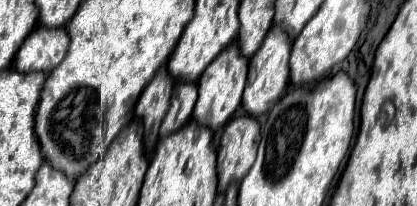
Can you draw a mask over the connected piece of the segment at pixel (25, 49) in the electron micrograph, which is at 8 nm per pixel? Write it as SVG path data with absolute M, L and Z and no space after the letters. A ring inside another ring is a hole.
M34 28L26 42L20 46L16 54L16 70L18 72L50 72L62 58L66 56L70 46L68 32L64 28Z

